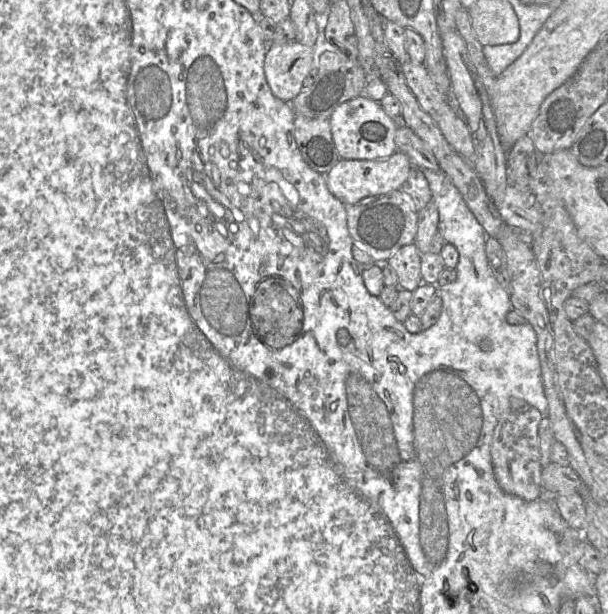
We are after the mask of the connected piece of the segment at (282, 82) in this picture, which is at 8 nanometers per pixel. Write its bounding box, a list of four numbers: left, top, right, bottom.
[264,40,315,102]

